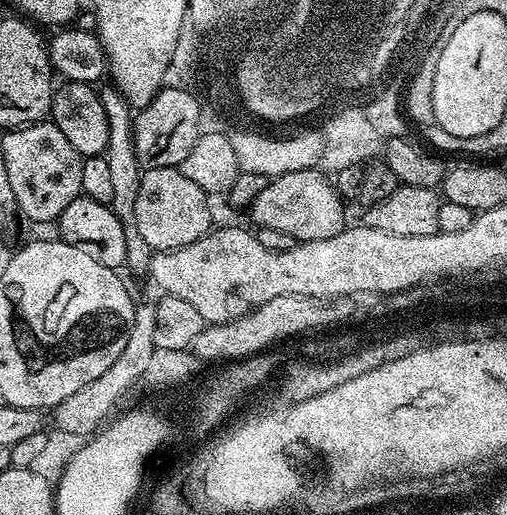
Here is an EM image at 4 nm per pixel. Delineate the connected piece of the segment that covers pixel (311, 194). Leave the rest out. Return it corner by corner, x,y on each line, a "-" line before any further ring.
294,170
275,176
250,208
255,226
288,233
297,242
323,240
345,230
344,201
333,187
331,178
318,170

